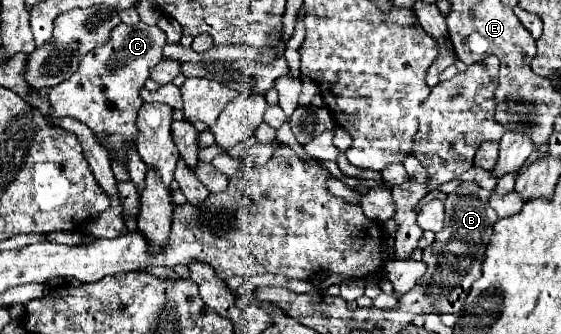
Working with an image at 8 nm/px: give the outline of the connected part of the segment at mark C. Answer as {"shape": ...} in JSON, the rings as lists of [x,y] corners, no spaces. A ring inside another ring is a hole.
{"shape":[[[142,22],[136,26],[116,26],[112,30],[110,42],[86,54],[72,78],[50,88],[50,114],[54,114],[56,118],[70,116],[86,124],[96,134],[98,142],[108,150],[110,160],[116,160],[126,168],[124,144],[128,142],[130,146],[134,146],[134,138],[138,136],[136,116],[144,104],[140,90],[150,76],[150,66],[156,66],[160,62],[164,44],[166,34],[158,26],[148,26]]]}

